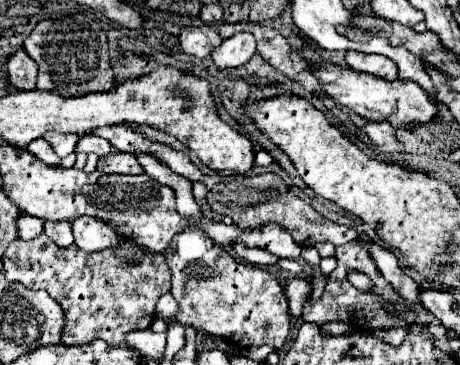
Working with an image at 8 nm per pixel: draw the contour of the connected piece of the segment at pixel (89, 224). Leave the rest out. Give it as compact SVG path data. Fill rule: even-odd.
M79 216L71 220L71 228L73 228L75 244L85 252L119 246L121 242L127 240L127 238L117 238L117 234L113 234L113 226L109 226L107 222L89 216Z

